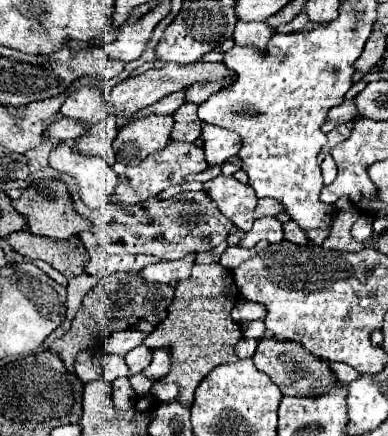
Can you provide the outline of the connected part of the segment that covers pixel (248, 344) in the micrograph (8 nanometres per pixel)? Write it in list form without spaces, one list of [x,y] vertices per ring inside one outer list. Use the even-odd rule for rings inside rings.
[[[242,339],[240,343],[236,343],[236,355],[238,355],[238,359],[252,357],[254,351],[256,351],[256,345],[258,345],[256,339]]]

